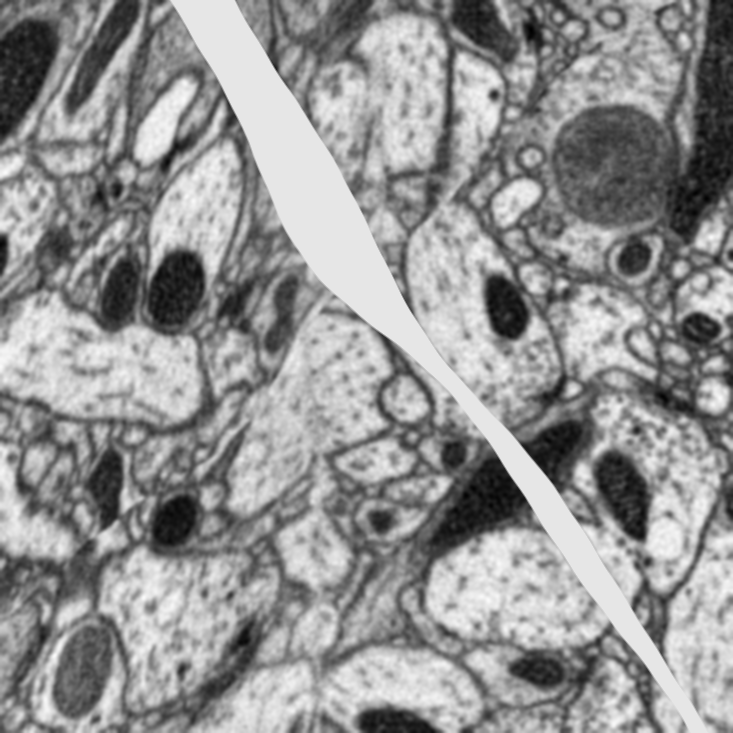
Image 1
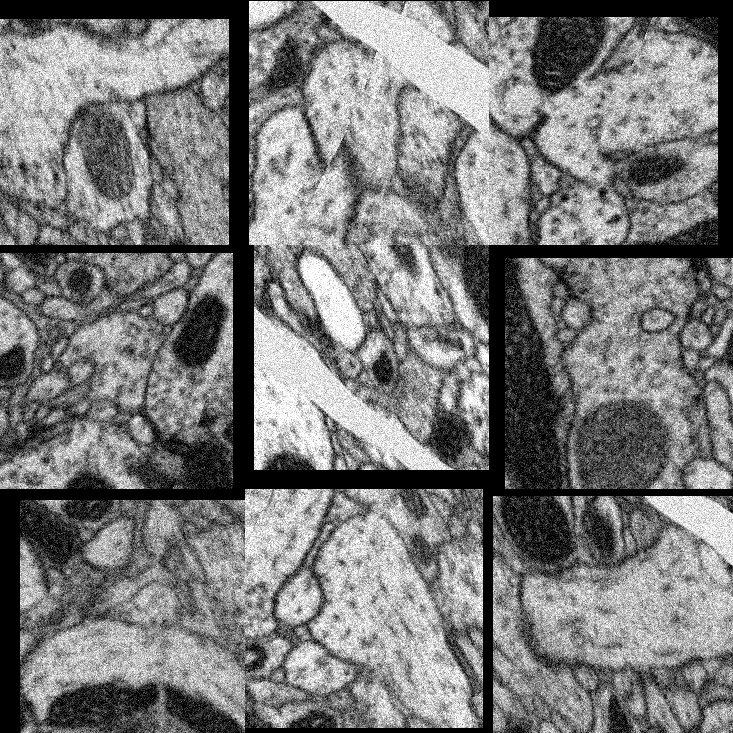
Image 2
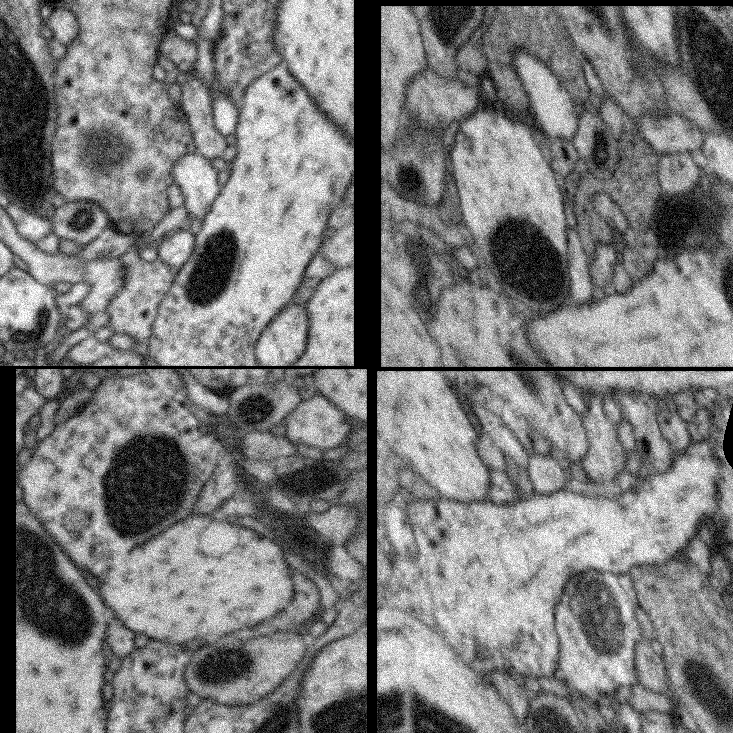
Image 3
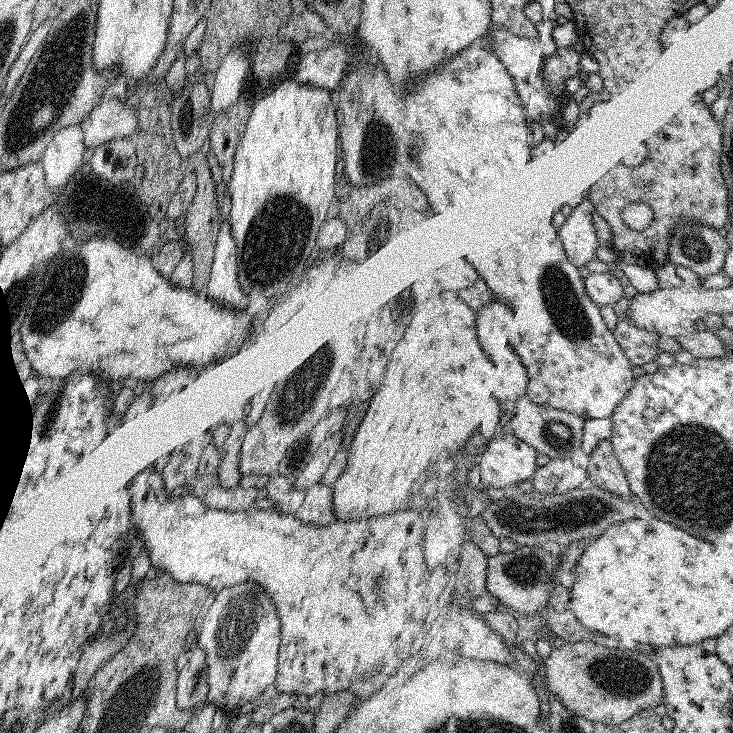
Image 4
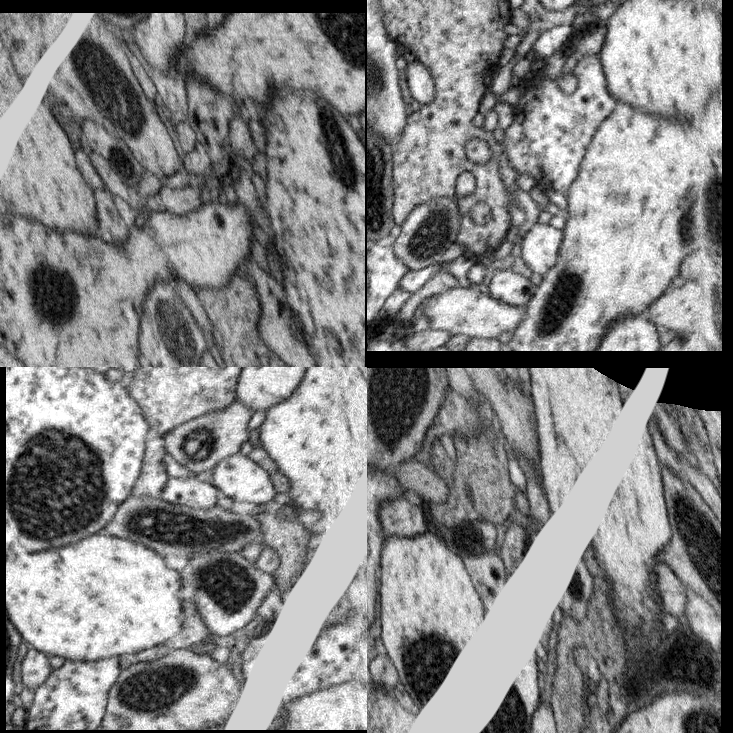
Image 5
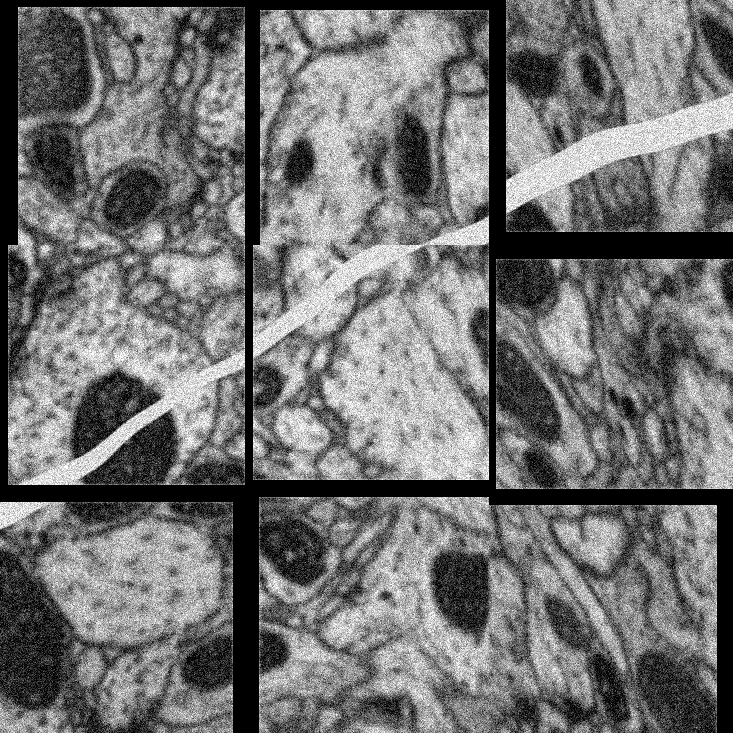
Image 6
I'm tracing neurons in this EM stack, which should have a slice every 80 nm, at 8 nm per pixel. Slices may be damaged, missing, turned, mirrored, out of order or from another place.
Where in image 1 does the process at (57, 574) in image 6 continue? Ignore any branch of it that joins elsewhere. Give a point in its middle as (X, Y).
(521, 585)

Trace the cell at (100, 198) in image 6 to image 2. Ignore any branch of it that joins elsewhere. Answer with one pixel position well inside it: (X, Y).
(78, 282)

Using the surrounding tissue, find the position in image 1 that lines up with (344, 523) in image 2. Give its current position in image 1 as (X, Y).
(344, 320)

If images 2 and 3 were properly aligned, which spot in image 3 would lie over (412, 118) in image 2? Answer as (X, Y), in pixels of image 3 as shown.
(415, 109)

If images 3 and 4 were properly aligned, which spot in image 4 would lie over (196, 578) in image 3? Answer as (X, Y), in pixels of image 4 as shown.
(652, 585)

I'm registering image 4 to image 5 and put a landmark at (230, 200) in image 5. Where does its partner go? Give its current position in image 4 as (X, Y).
(186, 492)

